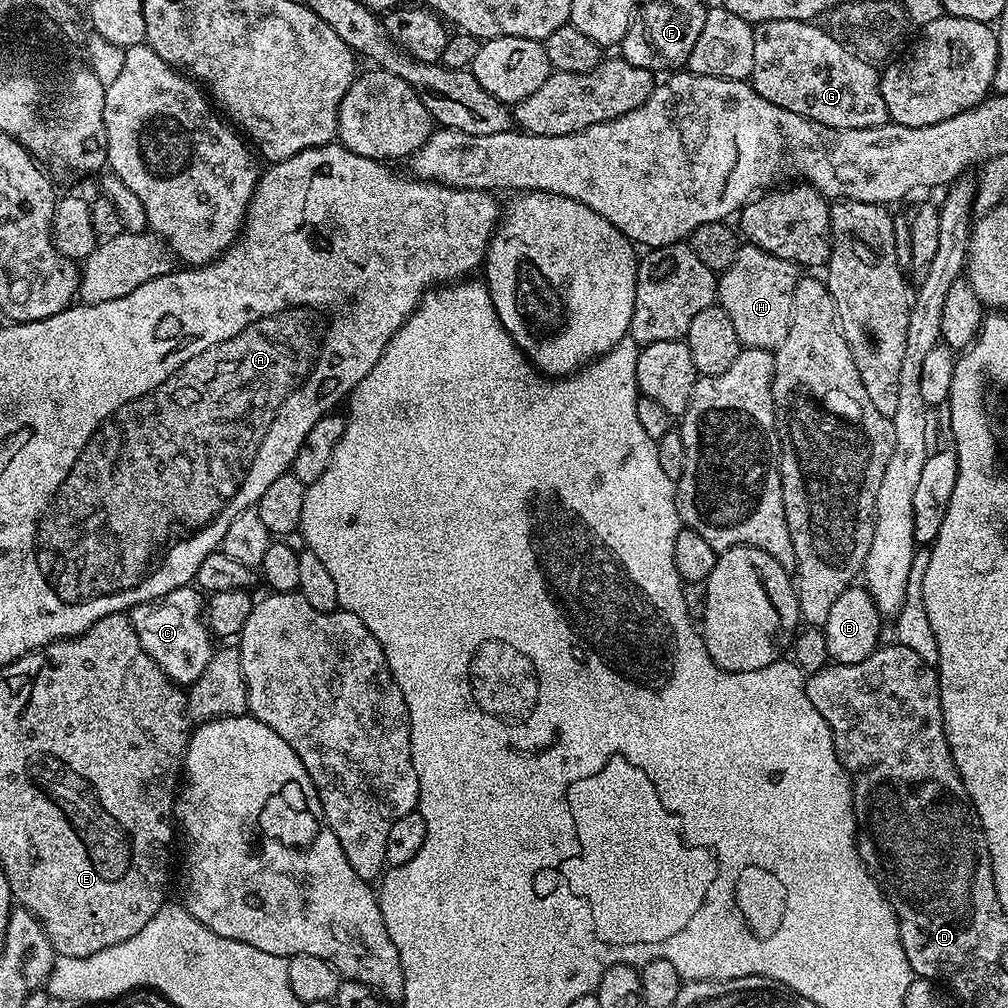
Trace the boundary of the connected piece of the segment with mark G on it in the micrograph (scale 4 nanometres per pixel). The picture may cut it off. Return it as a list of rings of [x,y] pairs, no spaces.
[[[771,20],[755,25],[752,29],[752,89],[762,94],[766,102],[774,102],[774,106],[782,110],[790,110],[807,120],[817,120],[831,128],[877,128],[880,124],[889,123],[885,99],[880,89],[881,73],[872,69],[875,67],[853,51],[847,43],[844,45],[842,41],[835,40],[826,29],[819,28],[818,25],[819,23],[807,20]]]

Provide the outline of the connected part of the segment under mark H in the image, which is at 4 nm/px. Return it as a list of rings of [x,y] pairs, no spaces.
[[[745,243],[741,247],[740,253],[734,258],[734,262],[730,262],[730,266],[725,272],[719,273],[716,299],[720,308],[726,310],[726,314],[730,314],[730,322],[738,333],[738,338],[744,348],[761,348],[772,352],[783,342],[790,330],[797,279],[797,265],[769,252],[763,252],[761,248],[756,248],[750,243]]]

